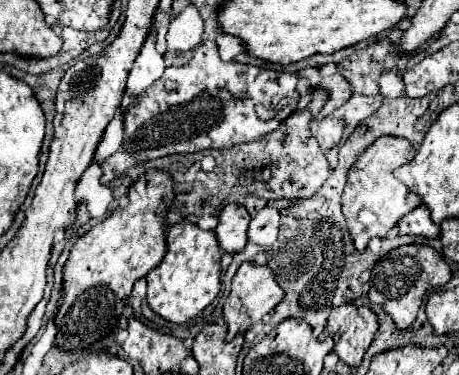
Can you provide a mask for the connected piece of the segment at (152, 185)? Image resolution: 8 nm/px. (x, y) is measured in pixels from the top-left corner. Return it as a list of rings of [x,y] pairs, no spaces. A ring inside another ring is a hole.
[[[149,171],[129,189],[129,205],[115,209],[73,245],[63,267],[63,297],[55,313],[55,347],[61,351],[91,351],[97,341],[117,331],[121,311],[137,279],[155,269],[165,255],[163,219],[173,199],[171,177]]]

